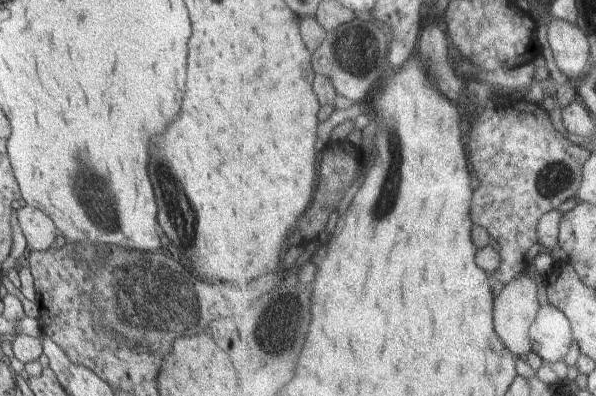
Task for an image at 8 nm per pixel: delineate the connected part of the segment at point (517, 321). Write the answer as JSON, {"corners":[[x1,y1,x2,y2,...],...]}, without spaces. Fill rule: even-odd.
{"corners":[[528,272,520,275,515,281,506,285,497,300,497,329,505,340,505,343,517,355,523,356,535,351,532,340,532,327,536,324,538,316,542,311,542,300,540,300,540,284,534,276]]}

